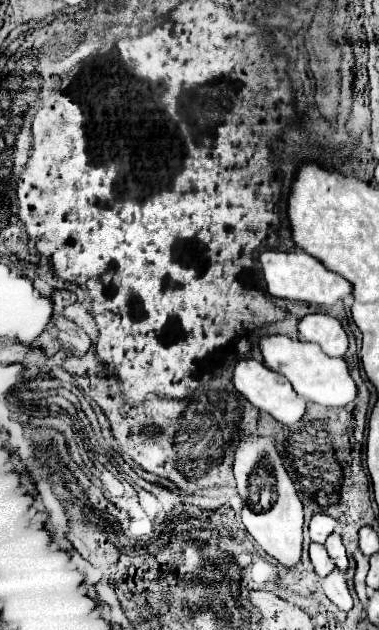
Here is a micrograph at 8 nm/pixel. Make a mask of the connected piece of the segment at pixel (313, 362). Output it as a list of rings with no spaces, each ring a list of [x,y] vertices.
[[[261,335],[259,337],[259,349],[263,355],[263,363],[285,375],[289,383],[295,387],[297,395],[301,395],[307,401],[325,405],[325,407],[343,407],[351,403],[357,395],[357,387],[349,375],[345,359],[329,357],[323,353],[323,349],[317,343],[289,339],[285,335]]]

